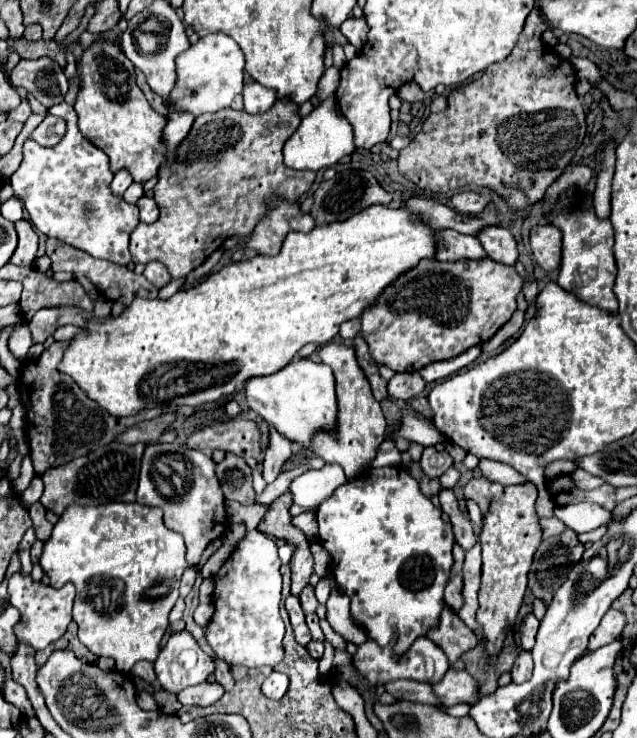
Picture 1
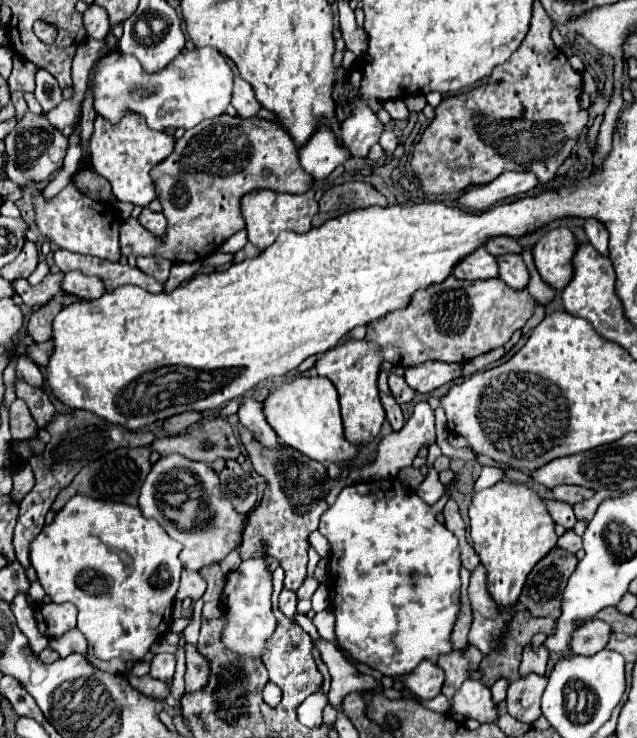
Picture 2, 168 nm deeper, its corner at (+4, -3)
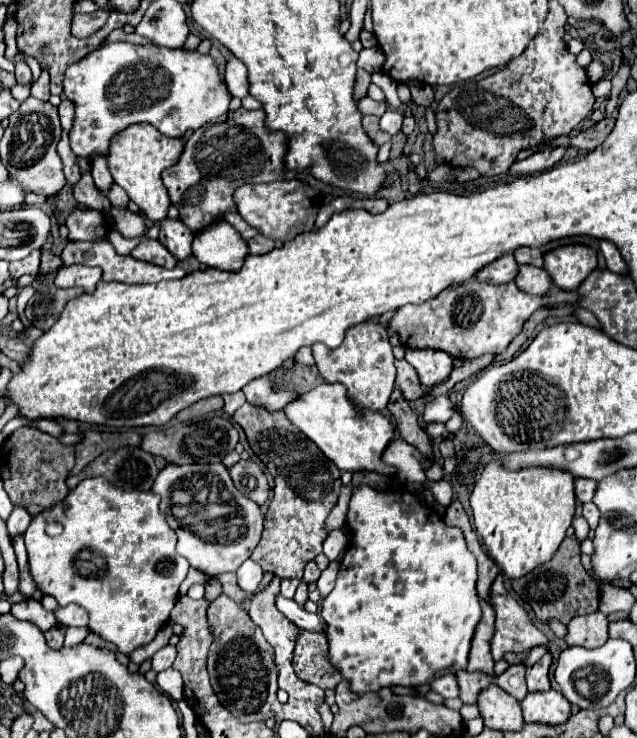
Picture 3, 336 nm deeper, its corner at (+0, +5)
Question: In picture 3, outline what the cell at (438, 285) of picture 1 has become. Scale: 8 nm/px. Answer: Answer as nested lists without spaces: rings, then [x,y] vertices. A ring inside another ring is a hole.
[[[470,279],[468,283],[452,285],[446,291],[442,291],[434,301],[428,301],[426,305],[434,309],[434,315],[438,319],[438,325],[432,327],[432,335],[428,333],[426,321],[422,321],[420,309],[416,305],[404,305],[396,311],[396,315],[390,319],[390,329],[400,335],[400,341],[404,347],[412,349],[440,349],[450,353],[456,359],[476,359],[484,353],[502,353],[510,341],[522,331],[522,325],[530,319],[530,315],[544,307],[544,305],[560,305],[560,303],[576,303],[578,293],[566,293],[558,287],[552,289],[548,297],[536,297],[520,291],[516,283],[506,285],[492,285],[492,283],[480,283],[476,279]]]

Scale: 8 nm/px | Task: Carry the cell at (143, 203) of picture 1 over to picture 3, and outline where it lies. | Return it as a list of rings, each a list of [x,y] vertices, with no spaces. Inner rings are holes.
[[[164,219],[158,223],[160,225],[160,243],[178,259],[184,261],[186,257],[192,255],[190,243],[194,239],[194,233],[182,223],[174,219]]]

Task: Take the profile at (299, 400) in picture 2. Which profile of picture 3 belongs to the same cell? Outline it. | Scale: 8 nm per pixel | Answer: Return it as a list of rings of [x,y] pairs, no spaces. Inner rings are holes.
[[[322,383],[312,391],[300,395],[296,401],[284,407],[288,419],[306,433],[324,455],[340,469],[340,471],[376,471],[380,475],[396,475],[396,467],[386,465],[382,461],[382,453],[386,445],[390,445],[398,431],[390,423],[390,419],[378,411],[358,409],[346,395],[344,385],[340,383]]]

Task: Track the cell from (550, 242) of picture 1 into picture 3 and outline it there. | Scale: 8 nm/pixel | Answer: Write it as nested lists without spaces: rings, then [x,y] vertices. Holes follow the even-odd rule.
[[[564,245],[544,255],[544,269],[562,291],[574,291],[598,267],[596,251],[586,245]]]

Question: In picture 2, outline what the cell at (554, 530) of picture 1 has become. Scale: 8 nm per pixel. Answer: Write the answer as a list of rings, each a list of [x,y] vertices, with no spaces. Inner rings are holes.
[[[566,529],[564,535],[558,537],[558,547],[566,549],[570,553],[576,553],[576,551],[582,549],[582,537],[578,537],[572,529]]]

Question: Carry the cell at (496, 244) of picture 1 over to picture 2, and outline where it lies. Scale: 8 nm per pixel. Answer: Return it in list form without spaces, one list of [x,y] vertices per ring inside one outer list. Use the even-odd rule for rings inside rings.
[[[506,253],[504,257],[496,257],[498,269],[500,269],[500,279],[514,289],[524,289],[528,285],[528,271],[520,255],[516,253]]]

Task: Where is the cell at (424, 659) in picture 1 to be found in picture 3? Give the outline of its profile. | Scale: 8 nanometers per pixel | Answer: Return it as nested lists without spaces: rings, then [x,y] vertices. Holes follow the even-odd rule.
[[[446,675],[446,677],[440,677],[432,683],[432,689],[436,693],[440,693],[444,699],[454,699],[458,697],[458,685],[456,685],[456,677],[454,675]]]

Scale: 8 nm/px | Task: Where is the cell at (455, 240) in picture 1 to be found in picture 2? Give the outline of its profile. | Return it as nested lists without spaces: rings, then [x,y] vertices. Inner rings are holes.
[[[482,247],[482,249],[476,249],[476,253],[468,253],[468,257],[464,257],[460,265],[456,265],[452,275],[468,281],[490,279],[490,277],[498,277],[498,265],[496,265],[496,259]]]

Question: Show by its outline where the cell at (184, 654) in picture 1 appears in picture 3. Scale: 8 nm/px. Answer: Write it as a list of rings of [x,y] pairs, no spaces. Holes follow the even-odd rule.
[[[166,645],[166,647],[162,647],[162,649],[152,657],[152,669],[154,669],[156,673],[160,673],[160,671],[172,667],[174,659],[176,659],[176,647],[174,647],[174,645]]]

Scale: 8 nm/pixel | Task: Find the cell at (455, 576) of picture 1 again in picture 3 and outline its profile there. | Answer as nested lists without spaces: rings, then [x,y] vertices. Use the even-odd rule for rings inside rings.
[[[486,601],[482,603],[482,621],[474,633],[472,639],[472,649],[470,649],[470,661],[468,661],[468,671],[482,671],[494,677],[494,659],[490,655],[490,641],[492,641],[492,633],[496,631],[494,627],[494,609],[490,609],[490,605]]]

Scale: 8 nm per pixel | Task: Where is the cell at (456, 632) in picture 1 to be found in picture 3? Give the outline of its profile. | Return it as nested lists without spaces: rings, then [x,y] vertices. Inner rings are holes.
[[[458,671],[456,673],[458,685],[460,685],[460,699],[462,703],[476,703],[476,697],[480,695],[480,689],[486,689],[492,685],[492,677],[486,673],[468,673],[468,671]]]

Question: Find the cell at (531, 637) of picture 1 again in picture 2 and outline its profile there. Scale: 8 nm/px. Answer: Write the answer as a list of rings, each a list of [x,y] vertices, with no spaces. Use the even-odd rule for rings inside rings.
[[[528,643],[528,645],[524,647],[524,653],[522,653],[520,675],[528,675],[528,673],[544,675],[544,671],[546,671],[546,663],[548,663],[548,651],[546,651],[544,647],[540,647],[538,651],[534,651],[532,643]]]

